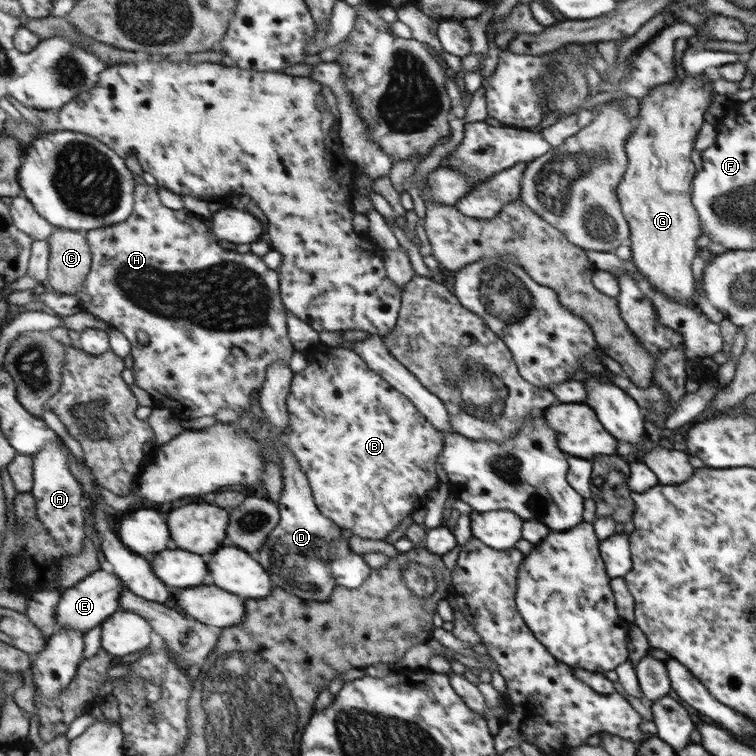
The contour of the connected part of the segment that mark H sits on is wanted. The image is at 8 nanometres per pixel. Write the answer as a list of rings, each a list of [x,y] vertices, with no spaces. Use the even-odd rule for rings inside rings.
[[[142,184],[135,191],[135,213],[119,225],[107,226],[87,232],[87,237],[91,243],[94,255],[94,266],[92,272],[88,275],[88,281],[80,287],[78,296],[81,297],[83,309],[92,313],[97,318],[104,320],[110,326],[120,330],[132,344],[132,355],[136,359],[133,369],[136,386],[146,390],[153,398],[154,408],[168,408],[175,412],[175,416],[182,421],[196,420],[204,416],[216,416],[220,409],[226,408],[237,413],[248,412],[252,399],[260,394],[258,390],[262,389],[264,380],[267,378],[267,367],[272,366],[274,362],[286,362],[289,364],[294,347],[288,338],[286,330],[286,314],[284,306],[278,294],[278,273],[267,268],[260,256],[251,254],[238,254],[236,251],[224,250],[218,243],[219,239],[212,232],[212,223],[201,220],[199,217],[188,211],[174,210],[166,206],[160,197],[160,186],[150,186]],[[138,332],[146,332],[149,336],[149,343],[142,344]],[[238,346],[246,352],[246,360],[238,360],[232,355],[232,348]]]

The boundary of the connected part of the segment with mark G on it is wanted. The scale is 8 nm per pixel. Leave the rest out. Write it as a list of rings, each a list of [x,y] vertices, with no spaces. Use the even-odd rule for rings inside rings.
[[[685,74],[684,79],[678,80],[674,78],[672,82],[664,82],[664,84],[658,84],[654,86],[644,98],[640,99],[640,114],[636,118],[635,128],[633,134],[625,145],[625,152],[627,155],[628,165],[622,182],[617,185],[616,195],[619,198],[620,206],[622,207],[622,213],[629,226],[630,240],[631,240],[631,260],[638,272],[648,278],[648,282],[658,288],[658,292],[662,292],[664,296],[668,298],[674,298],[674,300],[690,300],[696,292],[696,282],[694,282],[694,271],[692,271],[694,258],[696,258],[696,240],[700,236],[700,217],[698,217],[698,211],[695,209],[694,202],[690,202],[690,186],[694,186],[692,180],[694,179],[694,164],[690,160],[690,152],[692,152],[692,146],[694,146],[694,138],[698,136],[699,129],[704,123],[704,111],[708,109],[710,101],[712,101],[712,82],[710,78],[702,74],[702,76],[688,76]]]

